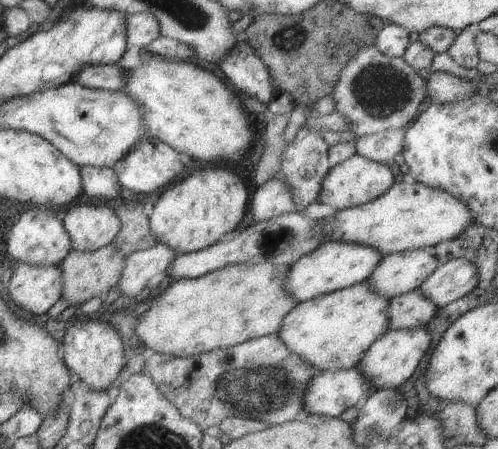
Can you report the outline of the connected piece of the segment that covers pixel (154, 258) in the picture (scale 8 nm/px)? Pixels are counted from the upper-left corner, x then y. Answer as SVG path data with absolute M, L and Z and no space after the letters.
M158 242L153 248L141 249L130 254L118 286L124 296L138 296L147 287L150 278L168 272L178 254L170 247Z

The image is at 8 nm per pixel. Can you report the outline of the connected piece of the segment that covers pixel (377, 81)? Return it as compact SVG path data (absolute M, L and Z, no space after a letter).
M365 45L339 73L332 95L335 112L347 119L349 130L358 137L384 130L397 130L412 122L427 97L426 80L402 57L388 57L374 45Z

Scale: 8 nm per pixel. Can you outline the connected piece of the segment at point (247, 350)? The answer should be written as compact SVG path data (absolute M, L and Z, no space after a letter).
M266 335L243 342L242 344L212 350L198 356L172 357L154 353L141 371L148 374L158 386L158 390L178 408L184 418L193 420L203 430L218 426L224 418L242 417L266 422L269 426L284 424L304 415L304 390L312 376L319 372L308 366L300 356L292 354L278 335Z

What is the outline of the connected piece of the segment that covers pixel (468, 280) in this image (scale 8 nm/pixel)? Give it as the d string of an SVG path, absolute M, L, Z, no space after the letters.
M458 258L439 265L420 289L428 300L434 302L434 306L442 308L472 292L477 286L479 284L476 264Z

